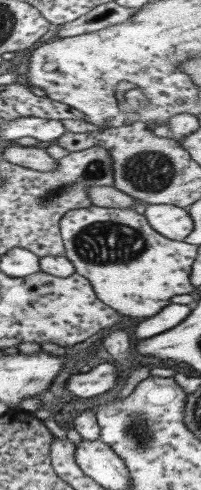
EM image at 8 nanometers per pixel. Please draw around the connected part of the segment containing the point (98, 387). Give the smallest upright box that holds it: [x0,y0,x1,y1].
[65,362,119,398]

